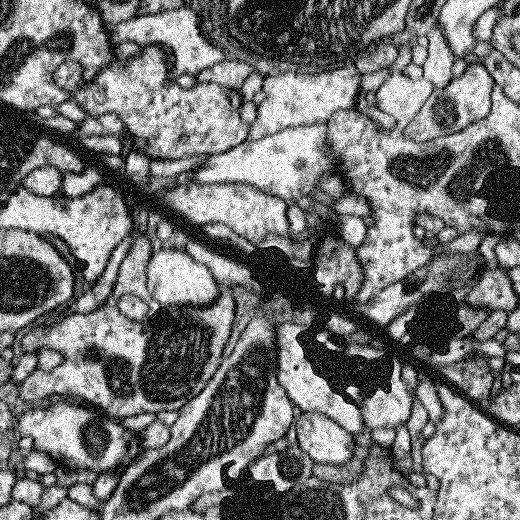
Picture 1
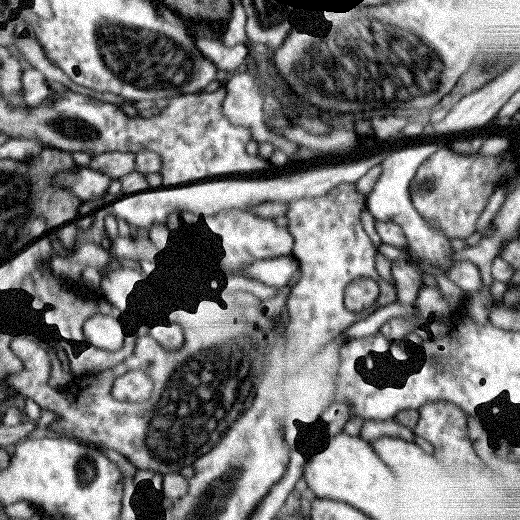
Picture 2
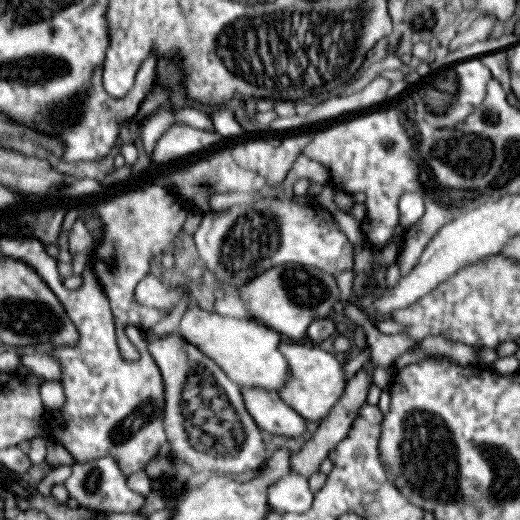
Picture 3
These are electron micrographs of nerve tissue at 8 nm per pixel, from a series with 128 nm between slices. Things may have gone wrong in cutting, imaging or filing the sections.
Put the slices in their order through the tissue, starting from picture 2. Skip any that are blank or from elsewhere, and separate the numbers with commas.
2, 1, 3

